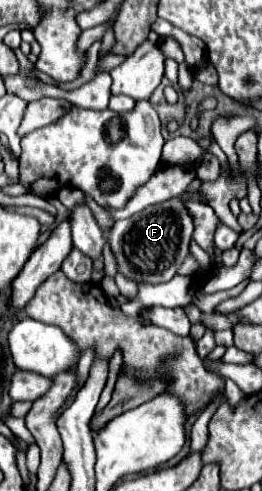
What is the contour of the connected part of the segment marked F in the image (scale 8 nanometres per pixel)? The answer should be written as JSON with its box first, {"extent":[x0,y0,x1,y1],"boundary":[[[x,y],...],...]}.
{"extent":[108,198,194,284],"boundary":[[[172,198],[168,202],[150,206],[128,220],[118,220],[108,234],[108,244],[116,256],[118,270],[126,278],[134,282],[160,284],[172,280],[176,276],[176,270],[188,256],[192,230],[194,224],[188,210],[184,208],[184,202],[180,198]]]}

